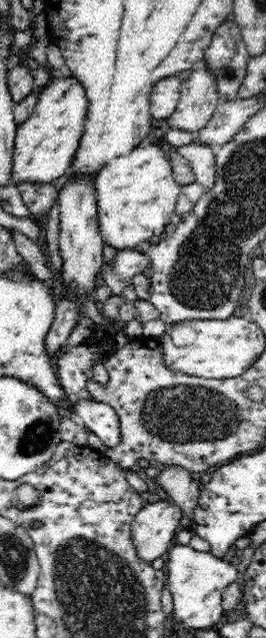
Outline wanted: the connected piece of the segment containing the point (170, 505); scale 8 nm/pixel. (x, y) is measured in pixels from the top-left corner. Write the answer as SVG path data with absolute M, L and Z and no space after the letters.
M166 496L155 504L147 502L136 514L130 532L142 563L151 565L169 551L182 518L182 510Z

